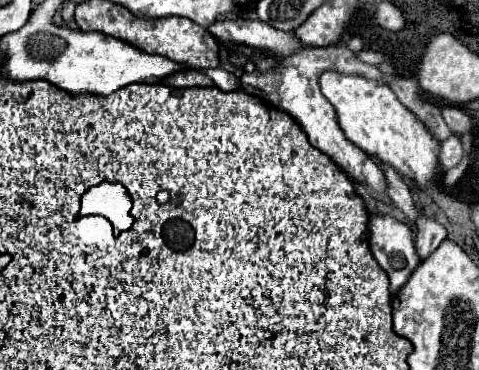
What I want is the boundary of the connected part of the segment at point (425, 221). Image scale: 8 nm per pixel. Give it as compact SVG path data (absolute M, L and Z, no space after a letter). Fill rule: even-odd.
M421 216L417 220L417 238L415 238L415 250L419 258L425 260L445 240L445 236L447 232L441 224L437 224L435 220L429 220L427 216Z

